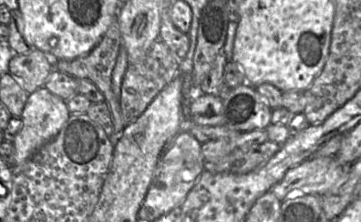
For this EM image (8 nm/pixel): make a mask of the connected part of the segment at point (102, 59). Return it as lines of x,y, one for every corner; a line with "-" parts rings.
115,17
101,41
86,56
55,62
57,70
75,78
88,79
99,88
109,106
116,136
125,128
120,100
112,89
112,73
121,45
120,26
118,18

